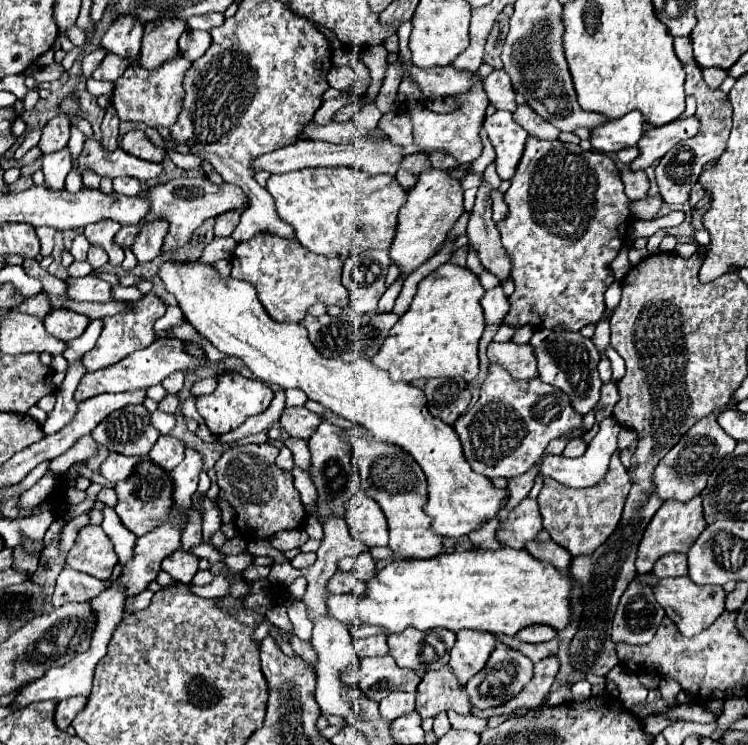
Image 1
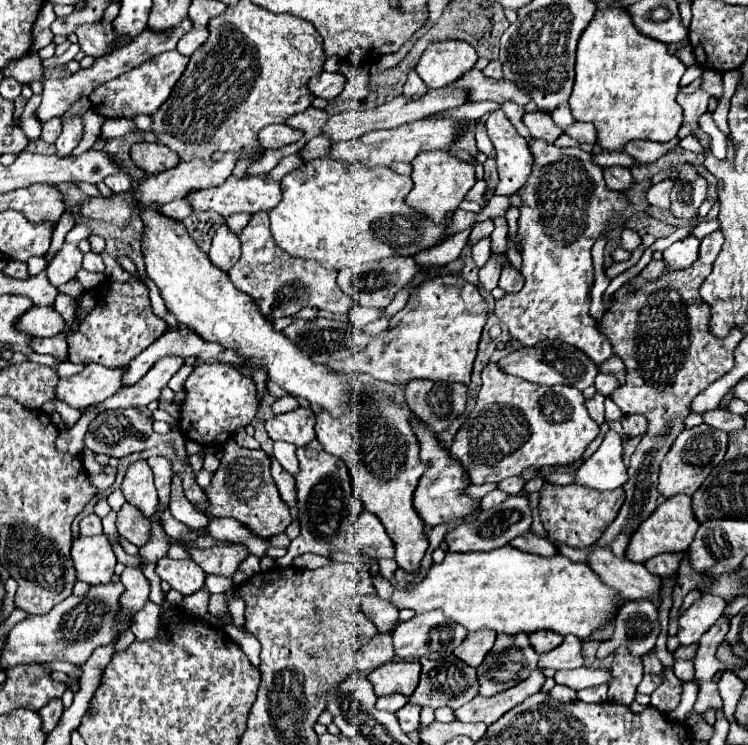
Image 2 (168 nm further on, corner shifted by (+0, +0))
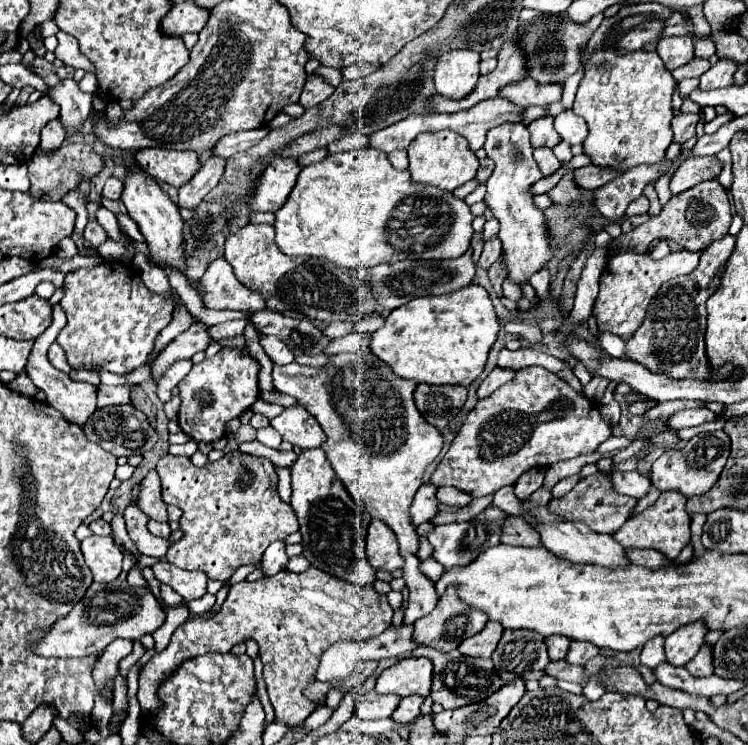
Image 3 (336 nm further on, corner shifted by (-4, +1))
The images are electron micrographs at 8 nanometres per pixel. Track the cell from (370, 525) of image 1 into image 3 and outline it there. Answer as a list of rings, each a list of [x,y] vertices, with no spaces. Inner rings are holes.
[[[377,519],[371,521],[369,525],[369,535],[367,535],[367,557],[373,569],[383,569],[393,573],[395,569],[403,567],[403,557],[399,553],[399,543],[393,531]]]

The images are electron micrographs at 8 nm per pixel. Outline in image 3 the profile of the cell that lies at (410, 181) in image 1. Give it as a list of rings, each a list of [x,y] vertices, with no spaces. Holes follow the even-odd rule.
[[[397,149],[397,151],[389,153],[387,157],[389,157],[389,161],[391,161],[391,165],[393,165],[395,169],[407,169],[407,151]]]

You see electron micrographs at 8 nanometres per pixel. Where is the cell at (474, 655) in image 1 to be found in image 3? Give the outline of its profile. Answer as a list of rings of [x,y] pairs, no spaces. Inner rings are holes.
[[[487,621],[487,625],[483,627],[481,633],[465,639],[459,645],[459,651],[469,655],[469,657],[491,657],[499,639],[503,635],[503,627],[497,621]]]

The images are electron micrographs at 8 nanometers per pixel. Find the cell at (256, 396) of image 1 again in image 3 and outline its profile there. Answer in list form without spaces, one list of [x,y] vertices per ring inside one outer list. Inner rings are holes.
[[[223,347],[215,357],[207,357],[193,365],[189,375],[177,385],[181,397],[179,427],[197,443],[213,443],[225,435],[225,423],[239,417],[259,399],[257,387],[259,363],[239,347]]]

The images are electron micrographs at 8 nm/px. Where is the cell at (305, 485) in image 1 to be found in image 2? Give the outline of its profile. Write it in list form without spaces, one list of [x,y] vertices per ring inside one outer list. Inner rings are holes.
[[[277,440],[275,446],[273,446],[273,456],[281,462],[281,466],[283,466],[291,476],[297,476],[297,474],[299,474],[299,460],[297,460],[295,452],[297,452],[297,446],[293,446],[291,442],[281,442],[281,440]]]

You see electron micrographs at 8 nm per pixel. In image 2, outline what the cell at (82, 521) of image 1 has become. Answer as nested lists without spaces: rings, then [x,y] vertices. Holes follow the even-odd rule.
[[[89,514],[81,520],[79,524],[79,530],[83,536],[95,536],[95,534],[101,534],[103,528],[101,528],[101,518],[97,514]]]

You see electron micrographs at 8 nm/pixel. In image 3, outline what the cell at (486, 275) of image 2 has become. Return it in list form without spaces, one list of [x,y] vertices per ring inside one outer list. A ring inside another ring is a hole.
[[[491,237],[483,243],[483,253],[481,253],[481,259],[479,259],[479,265],[483,269],[489,269],[497,259],[501,257],[501,241],[497,237]]]

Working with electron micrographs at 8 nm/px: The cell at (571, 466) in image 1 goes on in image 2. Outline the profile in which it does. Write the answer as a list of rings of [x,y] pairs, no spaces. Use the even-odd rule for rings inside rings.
[[[611,428],[597,452],[573,470],[575,484],[595,490],[611,490],[625,484],[627,466],[621,458],[621,436]]]

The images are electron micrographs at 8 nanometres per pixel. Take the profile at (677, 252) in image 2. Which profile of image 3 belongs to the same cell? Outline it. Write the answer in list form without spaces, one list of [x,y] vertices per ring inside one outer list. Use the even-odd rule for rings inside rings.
[[[613,251],[607,259],[605,271],[599,281],[599,295],[593,303],[593,315],[597,319],[599,331],[607,331],[613,335],[619,335],[623,341],[627,341],[643,323],[647,307],[659,287],[679,275],[691,273],[699,263],[701,253],[691,251],[675,251],[667,257],[655,261],[647,253],[635,253],[635,251]]]

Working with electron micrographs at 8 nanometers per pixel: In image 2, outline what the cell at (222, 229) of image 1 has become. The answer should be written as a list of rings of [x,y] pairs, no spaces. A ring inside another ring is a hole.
[[[223,224],[217,230],[217,234],[213,236],[213,244],[211,244],[211,250],[209,250],[209,258],[223,272],[227,272],[229,268],[233,268],[233,264],[239,260],[239,256],[241,256],[239,236],[233,234],[227,224]]]

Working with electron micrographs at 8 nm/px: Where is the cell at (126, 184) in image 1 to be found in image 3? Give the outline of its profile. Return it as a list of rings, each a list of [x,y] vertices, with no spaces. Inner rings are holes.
[[[109,177],[105,187],[103,187],[103,197],[111,199],[111,201],[117,201],[121,197],[121,191],[123,191],[123,183],[117,177]]]

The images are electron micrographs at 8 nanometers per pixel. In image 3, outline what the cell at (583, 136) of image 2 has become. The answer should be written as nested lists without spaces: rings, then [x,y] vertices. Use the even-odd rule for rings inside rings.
[[[563,111],[561,115],[555,117],[555,131],[559,133],[561,141],[569,145],[577,145],[583,143],[585,139],[587,123],[581,117],[577,117],[573,111]]]

